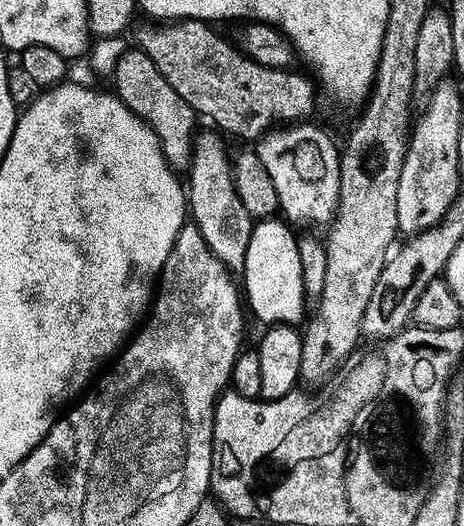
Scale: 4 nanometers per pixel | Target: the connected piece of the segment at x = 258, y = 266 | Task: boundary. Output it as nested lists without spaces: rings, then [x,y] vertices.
[[[260,219],[253,224],[242,270],[242,293],[251,316],[253,313],[265,326],[296,325],[305,320],[304,261],[293,230],[283,220],[276,220]]]

